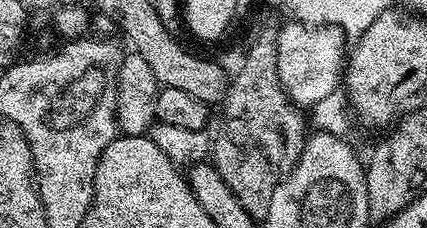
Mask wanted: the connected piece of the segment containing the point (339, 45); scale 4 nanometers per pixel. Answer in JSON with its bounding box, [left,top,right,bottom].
[276,23,347,106]

